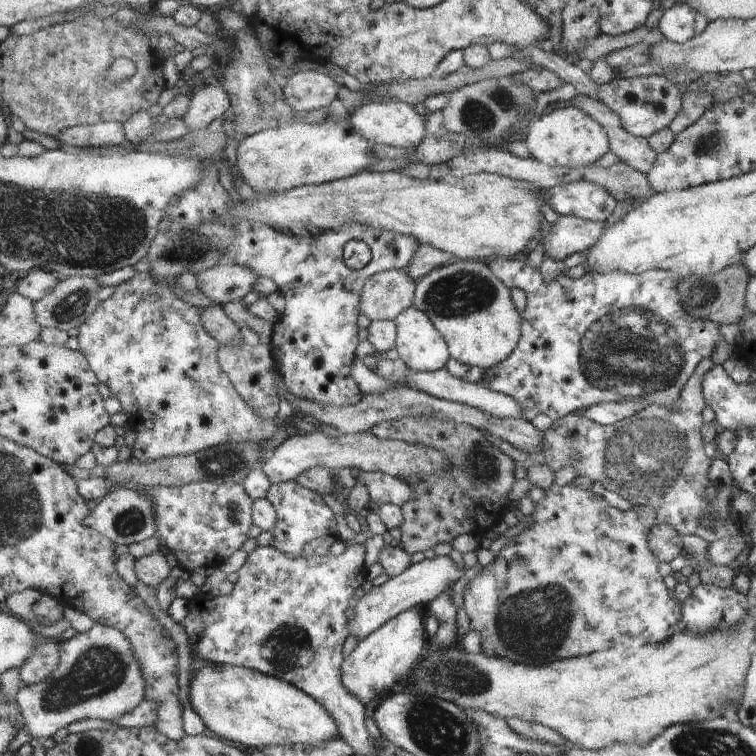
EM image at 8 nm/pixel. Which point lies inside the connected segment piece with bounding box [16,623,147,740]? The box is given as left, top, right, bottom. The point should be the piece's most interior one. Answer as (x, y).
(99, 676)

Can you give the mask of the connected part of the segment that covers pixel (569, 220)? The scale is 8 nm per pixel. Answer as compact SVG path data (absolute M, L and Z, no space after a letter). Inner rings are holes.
M561 215L552 224L542 241L544 256L565 260L571 254L591 250L603 236L606 222L585 220L578 216Z

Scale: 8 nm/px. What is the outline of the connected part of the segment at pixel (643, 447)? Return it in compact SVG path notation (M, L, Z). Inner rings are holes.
M703 358L697 363L671 408L651 403L641 412L612 425L593 422L578 413L561 417L545 431L543 450L535 456L515 448L495 434L485 430L483 434L527 471L535 463L539 466L547 464L553 472L559 472L565 466L573 466L579 475L600 482L605 490L616 492L631 504L651 507L655 512L656 524L669 524L680 535L695 534L708 543L721 538L735 538L740 533L729 518L719 520L713 526L705 526L699 520L701 512L709 510L709 502L703 492L707 488L710 463L710 458L703 452L704 444L699 435L703 422L701 410L705 406L701 378L712 365L710 358ZM651 480L655 480L655 484Z

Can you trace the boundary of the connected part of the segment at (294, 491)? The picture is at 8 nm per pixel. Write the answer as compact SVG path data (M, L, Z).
M295 480L272 484L267 499L271 500L271 504L275 506L279 516L277 526L270 532L273 537L270 546L275 546L277 550L284 551L285 554L292 556L327 556L327 554L332 553L333 544L340 540L339 532L337 532L337 517L339 513L329 498L301 486L301 483Z

